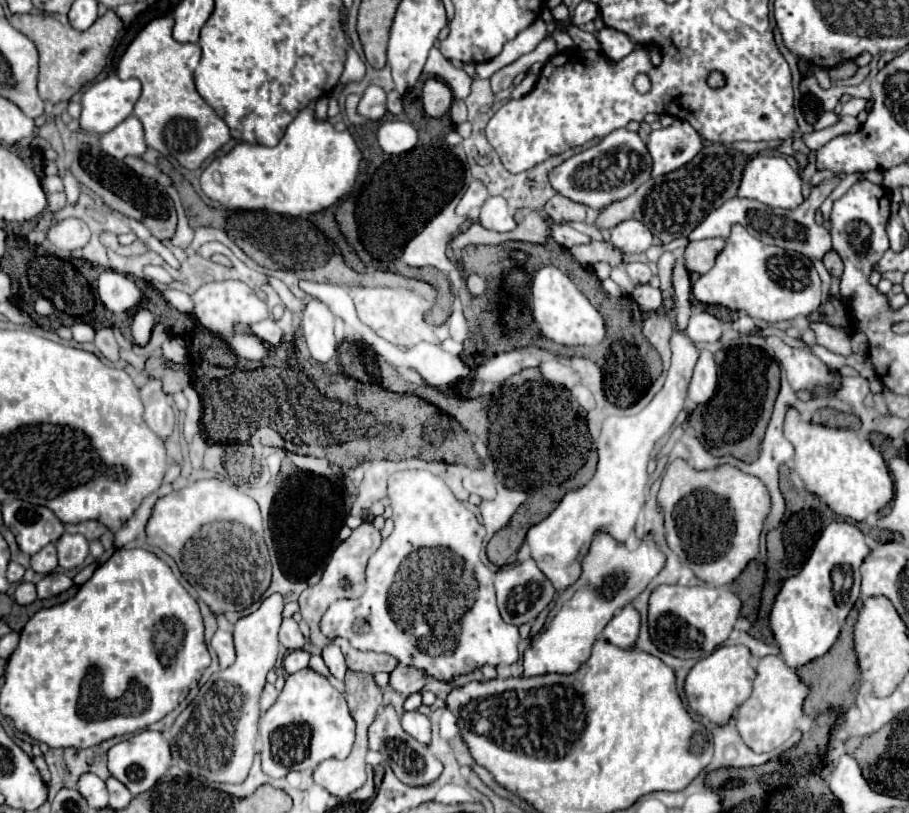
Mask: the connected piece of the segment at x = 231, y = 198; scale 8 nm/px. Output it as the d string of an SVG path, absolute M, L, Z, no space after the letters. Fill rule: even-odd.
M305 107L275 147L239 143L231 153L215 159L201 175L201 189L209 199L225 205L227 209L263 209L269 213L299 217L323 211L345 197L355 185L359 171L357 161L361 161L361 151L351 133L337 133L329 121L317 121L313 109Z

